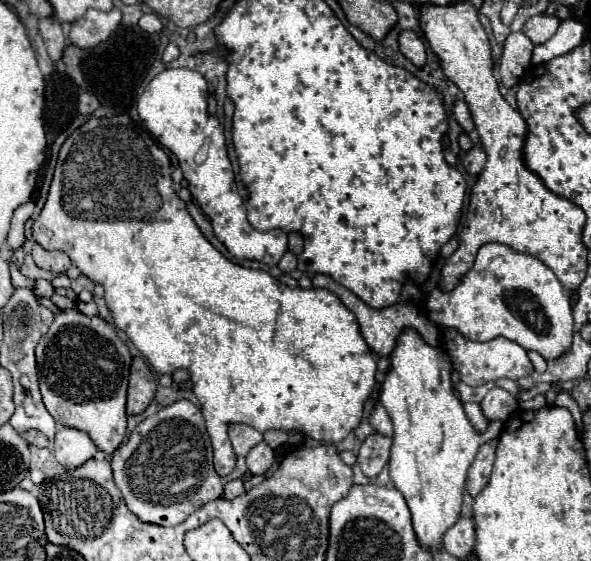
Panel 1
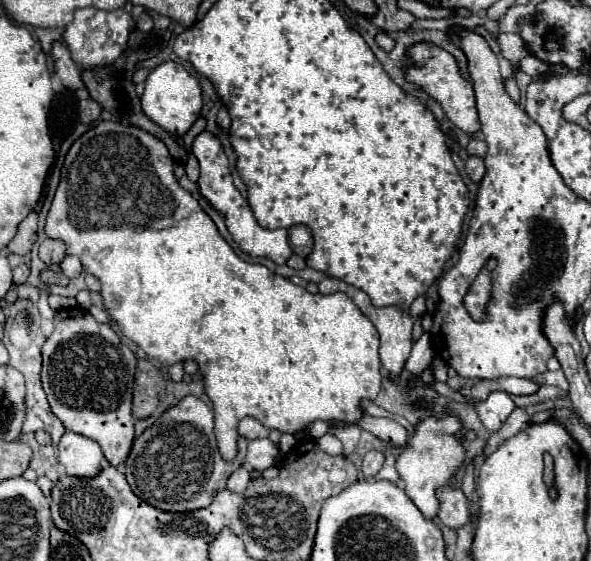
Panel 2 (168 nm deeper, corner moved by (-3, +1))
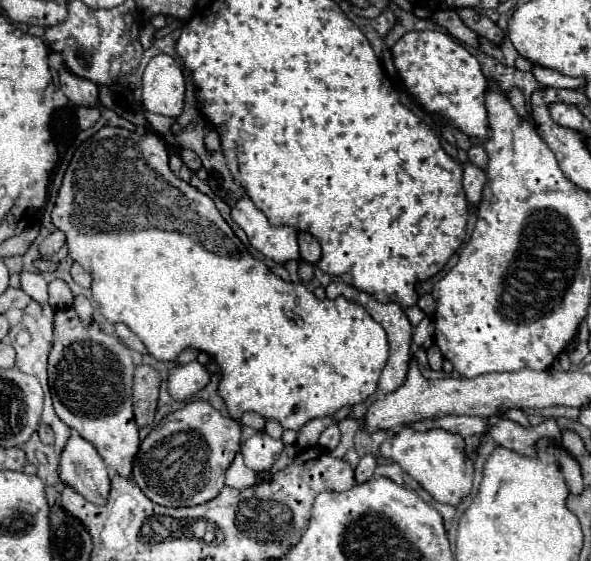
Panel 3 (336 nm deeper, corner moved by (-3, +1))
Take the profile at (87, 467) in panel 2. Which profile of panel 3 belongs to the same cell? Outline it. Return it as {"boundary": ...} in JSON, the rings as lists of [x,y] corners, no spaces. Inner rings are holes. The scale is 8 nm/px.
{"boundary":[[[73,435],[67,441],[61,453],[59,477],[87,501],[95,505],[107,503],[111,489],[109,469],[99,457],[97,449],[81,435]]]}

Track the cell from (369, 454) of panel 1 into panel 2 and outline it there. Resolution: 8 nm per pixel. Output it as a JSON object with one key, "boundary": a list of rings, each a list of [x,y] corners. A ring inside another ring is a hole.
{"boundary":[[[367,451],[365,457],[363,457],[363,475],[365,477],[375,477],[381,467],[383,467],[383,461],[385,461],[385,455],[381,451]]]}

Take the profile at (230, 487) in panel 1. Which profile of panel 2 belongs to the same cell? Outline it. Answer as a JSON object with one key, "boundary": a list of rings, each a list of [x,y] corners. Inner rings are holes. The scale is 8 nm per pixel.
{"boundary":[[[241,467],[227,479],[227,489],[235,491],[235,493],[243,493],[247,489],[247,485],[249,485],[249,479],[251,479],[249,471],[245,467]]]}

